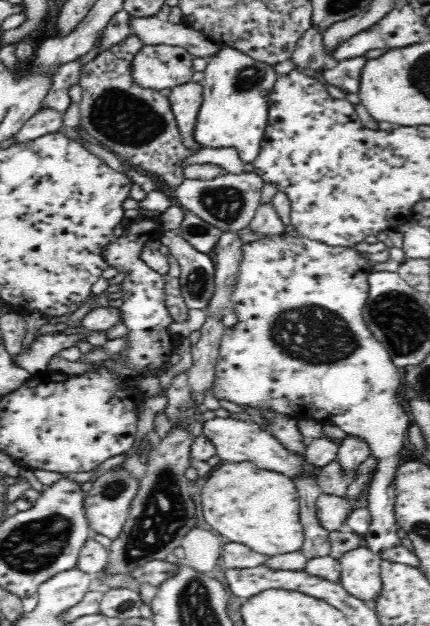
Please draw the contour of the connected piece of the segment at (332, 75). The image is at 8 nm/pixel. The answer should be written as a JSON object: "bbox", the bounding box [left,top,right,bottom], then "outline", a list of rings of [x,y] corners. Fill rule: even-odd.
{"bbox":[319,56,369,94],"outline":[[[365,56],[342,60],[329,71],[321,71],[319,75],[327,86],[336,86],[347,94],[358,93],[362,79],[361,71],[369,61],[369,57]]]}

